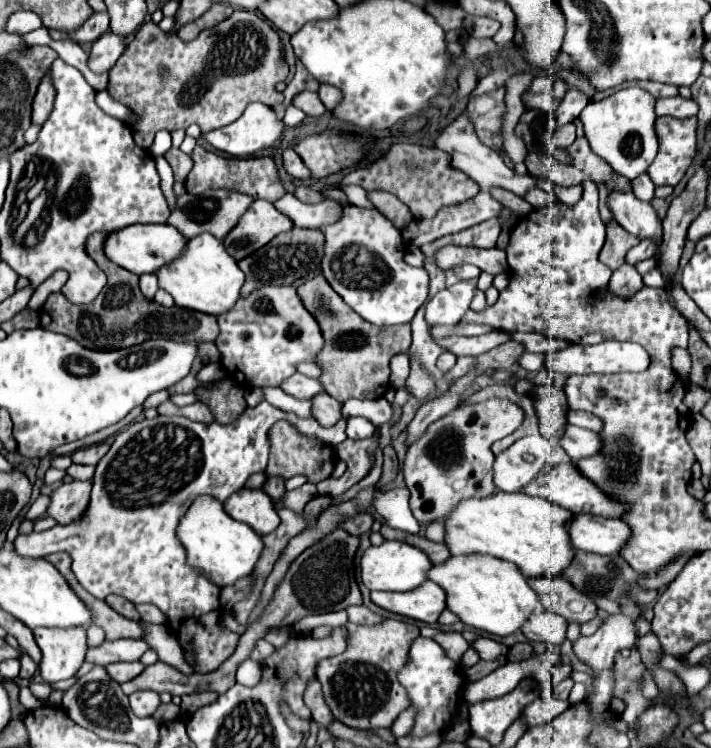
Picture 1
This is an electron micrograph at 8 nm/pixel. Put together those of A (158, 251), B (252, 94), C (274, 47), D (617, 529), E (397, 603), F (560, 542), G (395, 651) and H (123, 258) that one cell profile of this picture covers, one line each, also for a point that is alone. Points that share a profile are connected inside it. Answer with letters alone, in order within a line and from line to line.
A H
B C
D
E
F
G

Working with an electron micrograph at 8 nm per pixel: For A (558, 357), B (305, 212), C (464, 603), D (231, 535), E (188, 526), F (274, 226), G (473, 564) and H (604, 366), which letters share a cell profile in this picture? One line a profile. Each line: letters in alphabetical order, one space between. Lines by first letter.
A H
B
C G
D E
F

